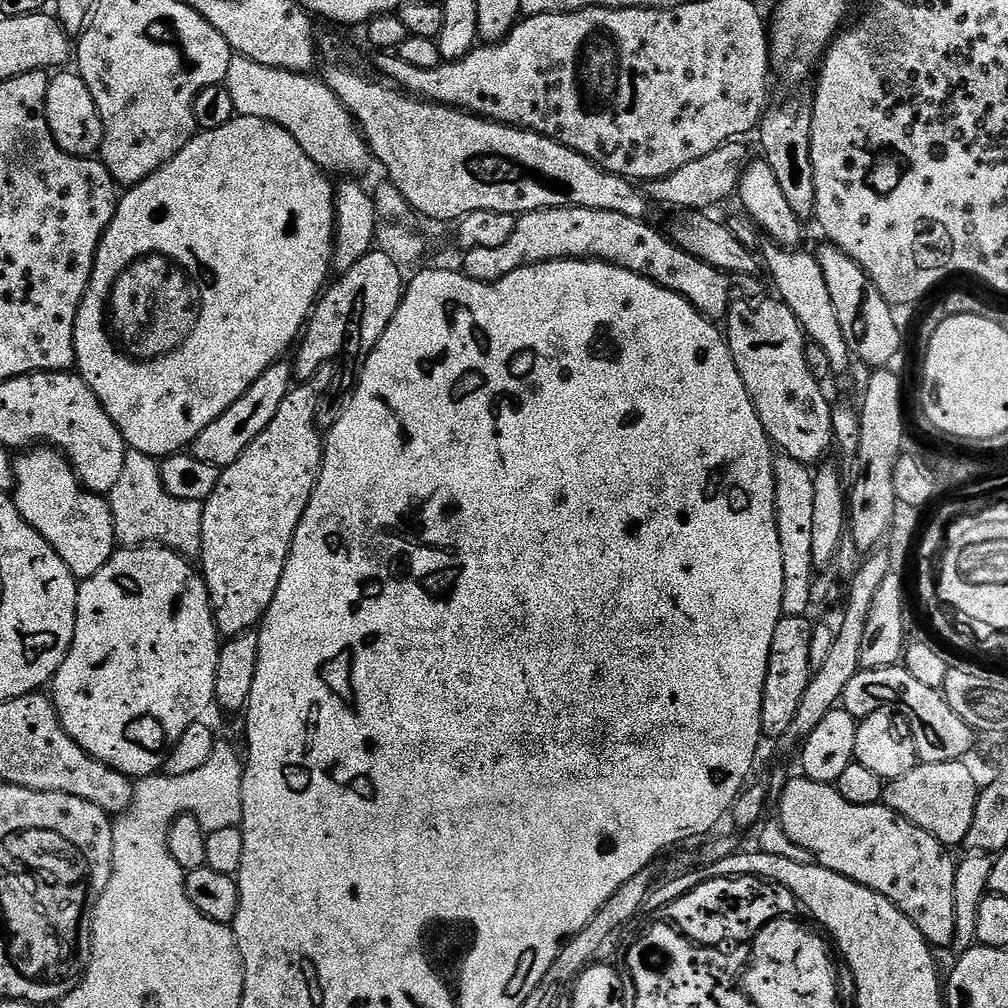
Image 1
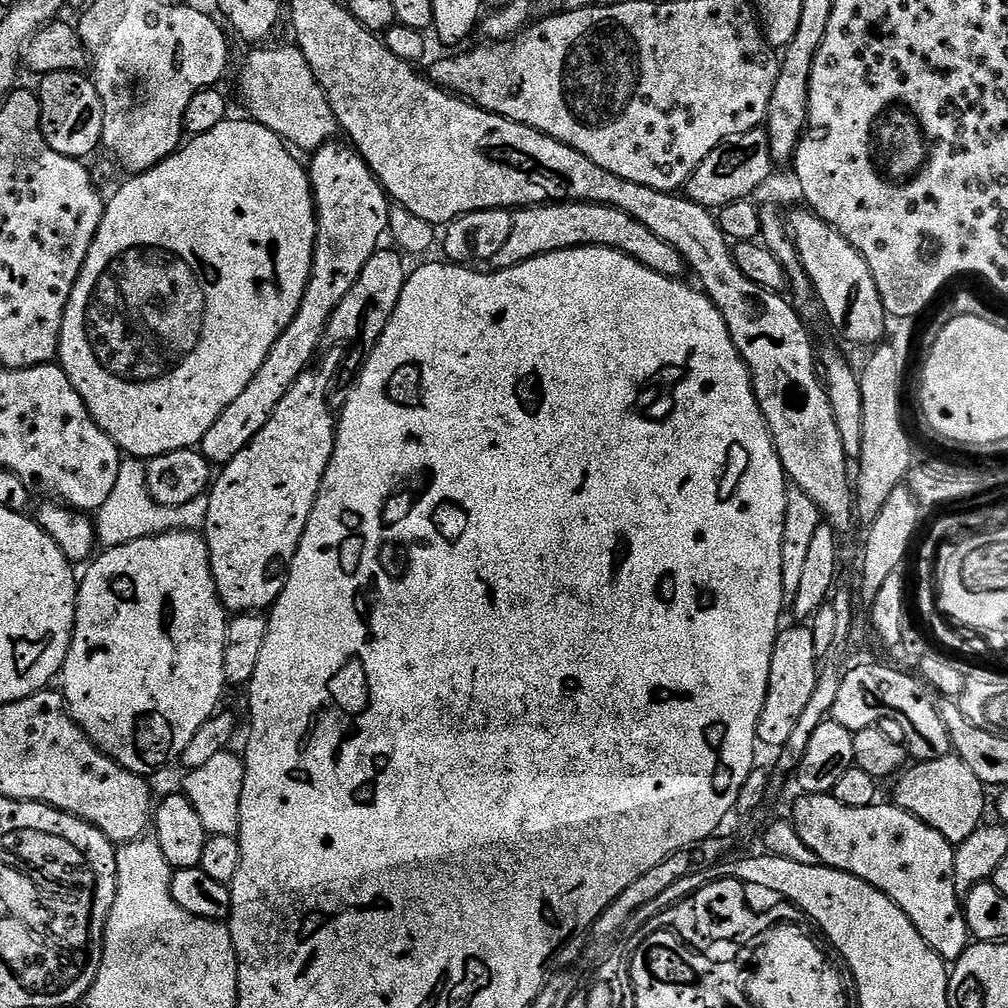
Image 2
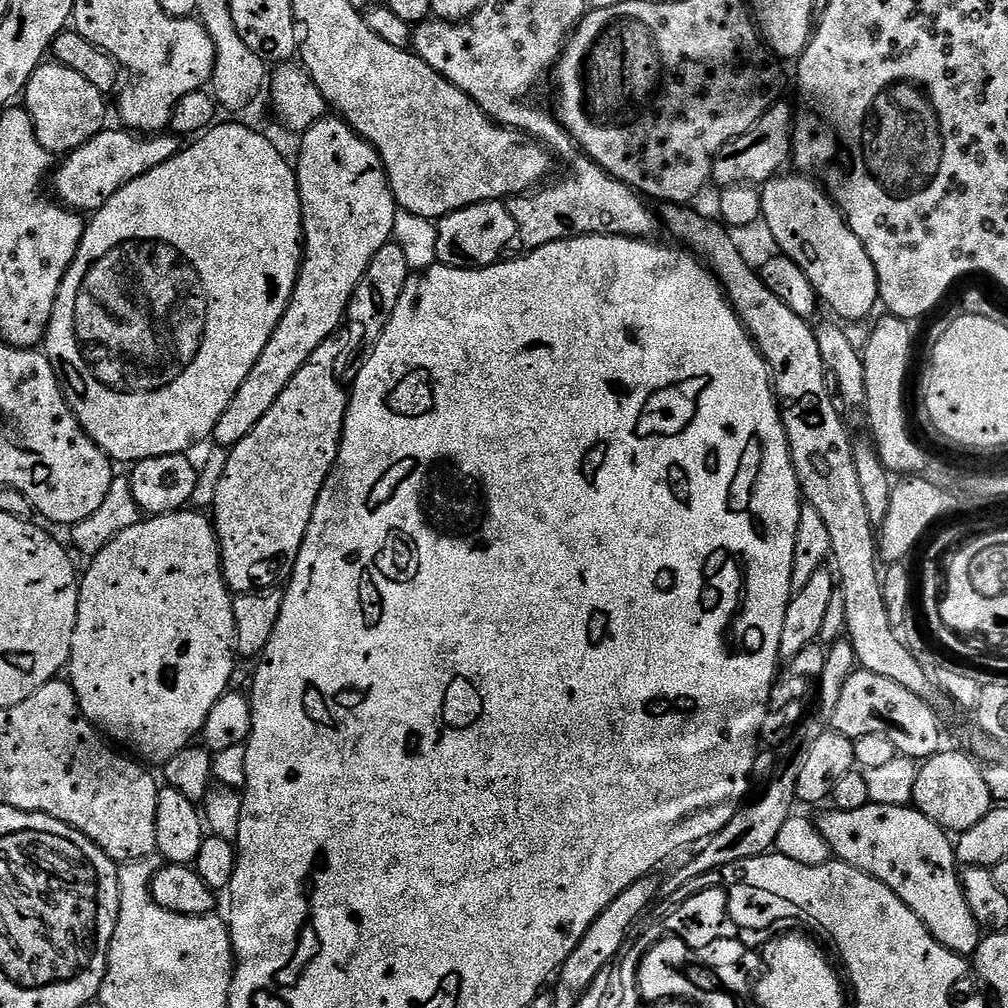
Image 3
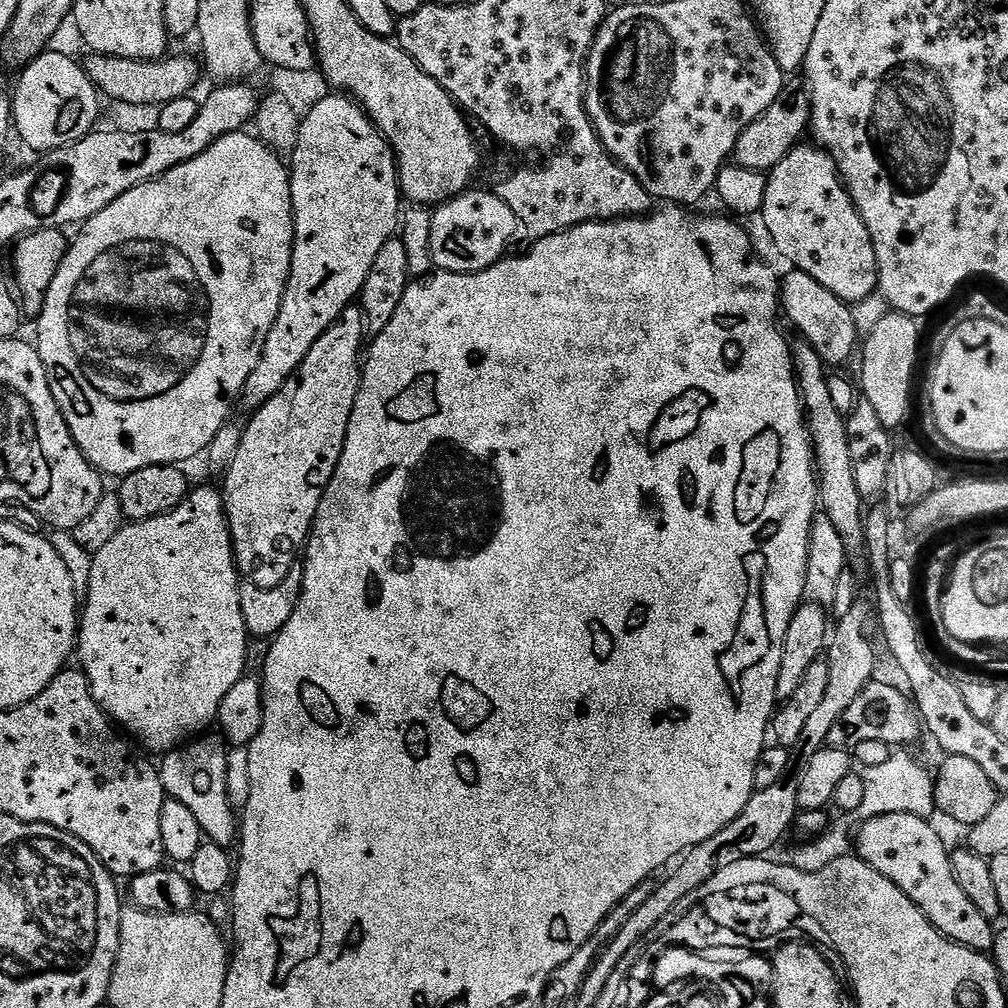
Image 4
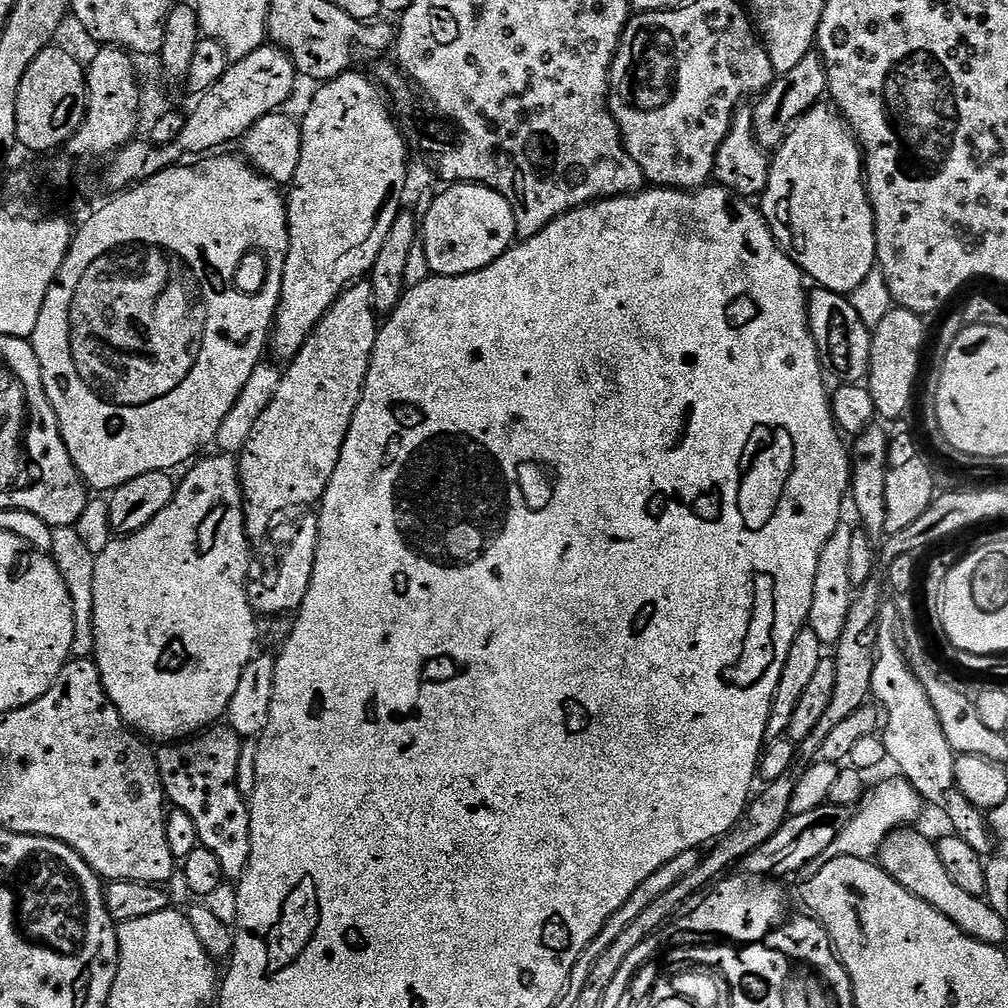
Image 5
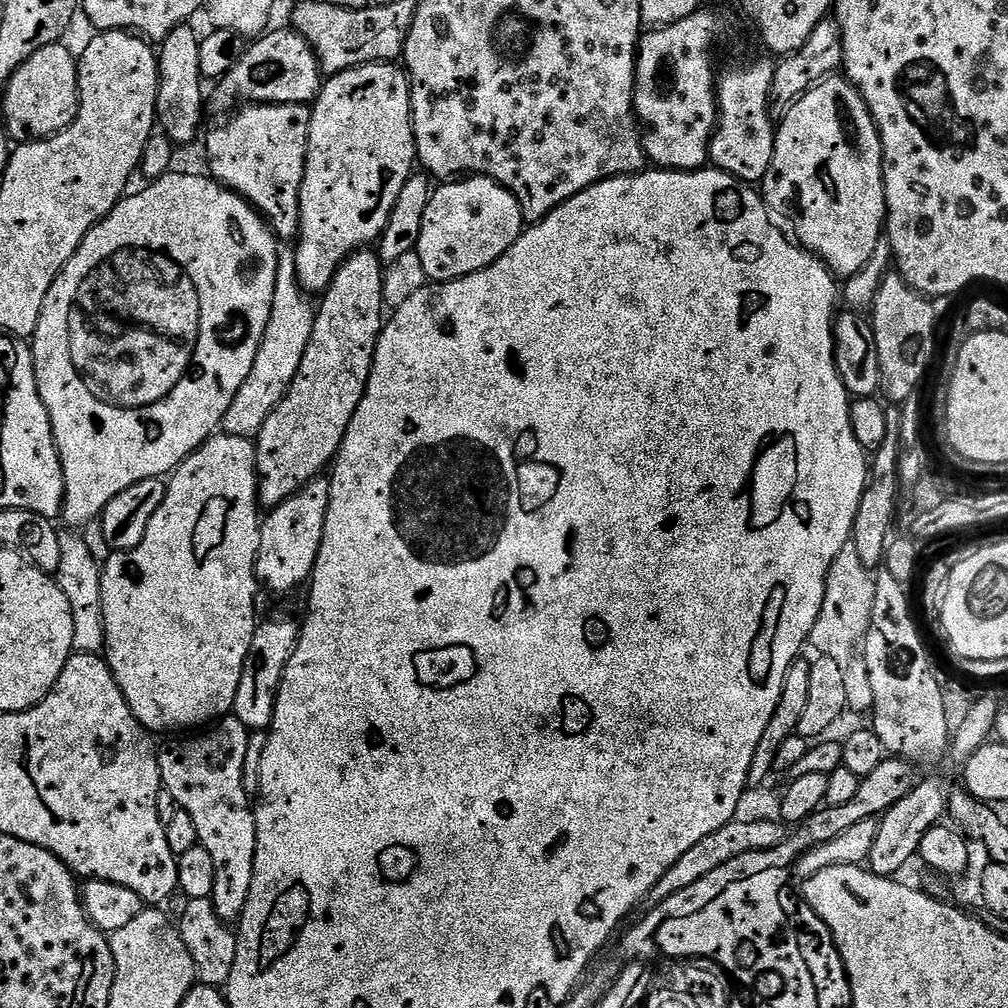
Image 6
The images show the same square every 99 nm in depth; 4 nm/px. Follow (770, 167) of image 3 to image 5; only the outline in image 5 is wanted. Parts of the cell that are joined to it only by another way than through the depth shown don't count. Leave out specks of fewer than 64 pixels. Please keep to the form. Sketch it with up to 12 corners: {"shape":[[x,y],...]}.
{"shape":[[819,51],[777,76],[752,108],[766,150],[821,103],[828,75]]}

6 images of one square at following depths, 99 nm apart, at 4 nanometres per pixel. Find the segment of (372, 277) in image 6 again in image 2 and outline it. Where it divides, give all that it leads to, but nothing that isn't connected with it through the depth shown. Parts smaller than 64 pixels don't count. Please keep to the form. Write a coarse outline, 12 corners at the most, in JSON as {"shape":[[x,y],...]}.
{"shape":[[303,372],[219,469],[202,536],[220,602],[284,588],[334,450]]}

